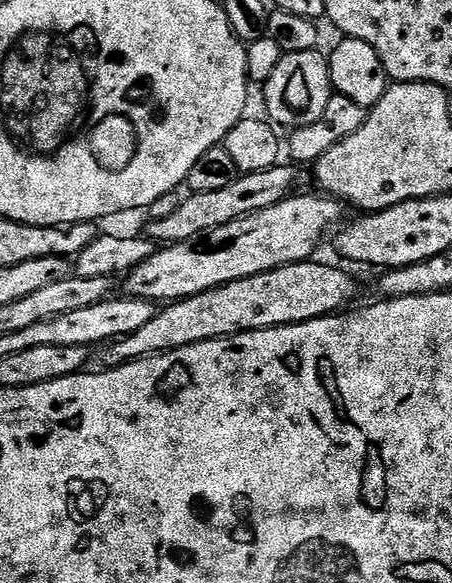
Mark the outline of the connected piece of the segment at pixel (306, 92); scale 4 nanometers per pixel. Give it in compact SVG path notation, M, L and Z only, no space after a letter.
M317 50L286 52L282 55L279 66L275 66L275 74L271 74L263 86L265 108L269 111L267 116L274 125L292 130L311 126L311 122L319 122L325 116L327 102L335 93L329 77L329 61L319 53Z

